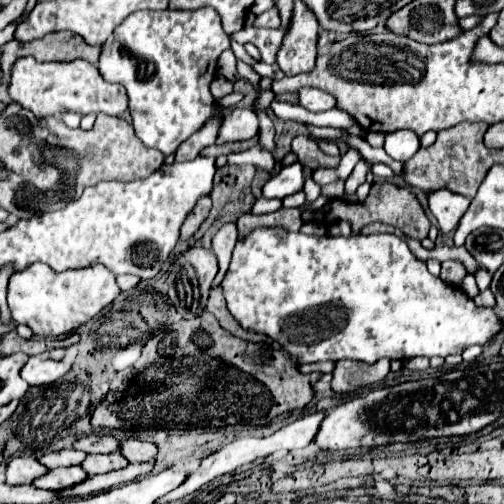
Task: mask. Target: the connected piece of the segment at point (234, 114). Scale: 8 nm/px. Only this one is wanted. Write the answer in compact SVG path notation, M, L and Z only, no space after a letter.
M235 108L223 116L215 144L247 140L247 138L253 138L257 132L259 132L257 114L253 110Z

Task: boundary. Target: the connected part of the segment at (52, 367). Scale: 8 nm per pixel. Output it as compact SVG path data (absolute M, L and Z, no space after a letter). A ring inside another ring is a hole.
M31 356L27 364L21 368L21 378L29 386L49 386L57 378L65 376L69 368L71 364L65 364L59 360L45 360L43 356Z

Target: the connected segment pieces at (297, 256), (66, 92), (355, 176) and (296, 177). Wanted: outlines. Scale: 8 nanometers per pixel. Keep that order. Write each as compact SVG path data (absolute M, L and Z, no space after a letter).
M281 226L255 228L237 240L229 270L221 282L229 314L241 328L259 332L279 342L297 364L319 360L359 360L375 364L381 358L409 360L415 356L461 354L473 344L489 344L501 330L493 308L477 308L473 300L455 286L433 276L425 262L415 258L407 244L395 234L369 236L307 236L287 232Z
M21 58L13 66L9 96L19 102L23 108L29 108L35 116L53 116L57 112L75 112L75 114L109 114L119 116L127 110L127 92L121 84L111 84L103 80L97 66L87 60L71 60L71 62L49 62L41 64L33 58Z
M359 162L359 164L353 168L351 176L349 176L347 182L345 182L345 192L347 192L347 194L355 194L355 190L365 182L367 170L369 170L369 164L367 164L367 162Z
M295 162L291 166L285 166L275 178L271 178L263 186L263 196L265 198L281 198L283 200L285 196L301 192L303 184L305 184L305 178L303 178L301 164Z

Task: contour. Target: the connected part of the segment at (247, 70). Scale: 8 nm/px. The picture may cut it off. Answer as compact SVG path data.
M237 59L237 70L240 77L251 83L257 89L257 93L259 94L260 75L257 74L252 67L250 67L240 59Z

